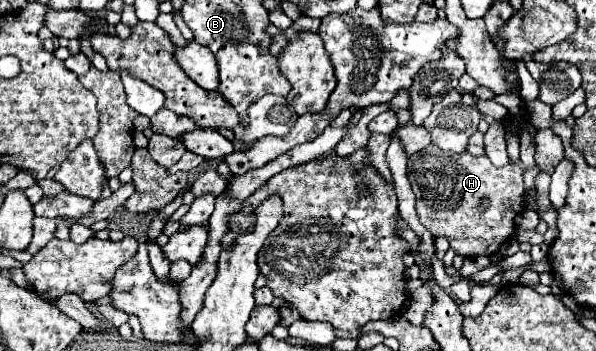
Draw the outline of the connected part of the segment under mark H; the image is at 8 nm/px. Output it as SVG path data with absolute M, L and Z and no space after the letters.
M430 145L424 153L408 159L408 179L416 195L416 211L420 223L432 235L444 235L450 241L450 247L456 255L462 257L490 257L496 255L504 241L516 233L516 215L524 209L524 185L522 185L522 167L518 163L508 163L506 167L494 167L486 155L474 157L470 153L448 153Z

